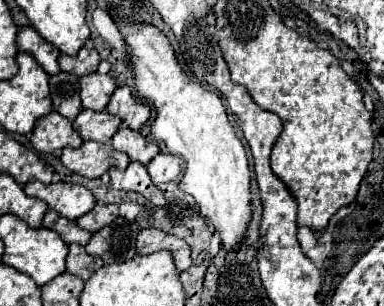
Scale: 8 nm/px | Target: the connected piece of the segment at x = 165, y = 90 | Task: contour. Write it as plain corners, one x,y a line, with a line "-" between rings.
117,17
115,23
131,49
129,67
135,75
137,99
149,103
157,113
151,123
151,137
163,141
169,153
183,161
185,171
179,187
195,197
201,215
205,215
209,225
219,231
225,249
237,249
251,219
251,173
245,147
237,137
221,99
203,89
197,81
191,81
181,69
169,39
157,27
147,23
127,23
121,17

